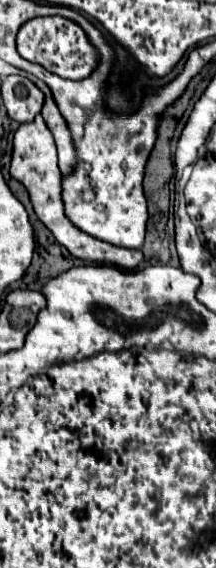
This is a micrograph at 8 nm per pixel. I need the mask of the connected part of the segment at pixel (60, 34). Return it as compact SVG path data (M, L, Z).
M35 17L23 25L17 33L19 55L43 65L47 71L57 73L65 79L85 79L99 65L99 51L89 41L87 33L71 19L65 17Z

